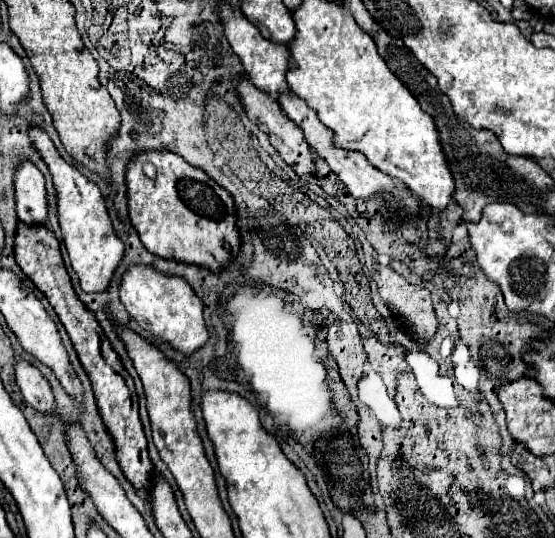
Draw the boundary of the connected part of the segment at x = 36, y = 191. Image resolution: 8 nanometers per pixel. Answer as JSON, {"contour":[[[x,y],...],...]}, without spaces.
{"contour":[[[22,162],[16,168],[16,210],[24,224],[48,224],[48,192],[44,174],[32,164]]]}

